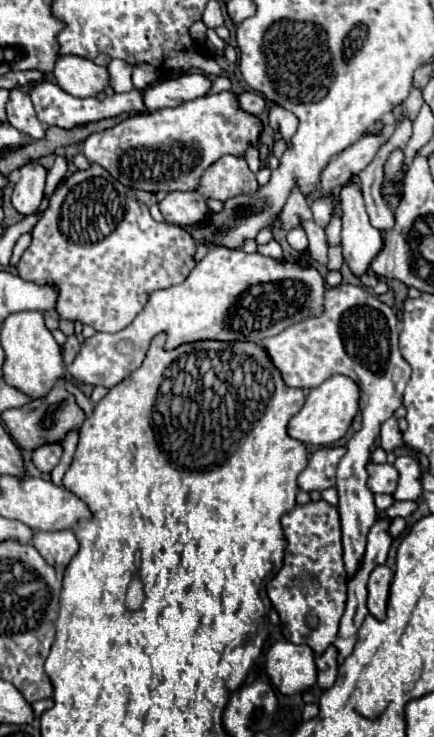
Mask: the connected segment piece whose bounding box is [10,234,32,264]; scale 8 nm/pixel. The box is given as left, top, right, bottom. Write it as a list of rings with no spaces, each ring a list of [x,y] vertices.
[[[22,234],[20,238],[18,238],[18,242],[16,242],[16,246],[14,246],[14,254],[12,254],[12,264],[18,264],[18,260],[20,260],[20,256],[22,256],[22,252],[30,246],[30,240],[32,240],[32,236],[30,234]]]

